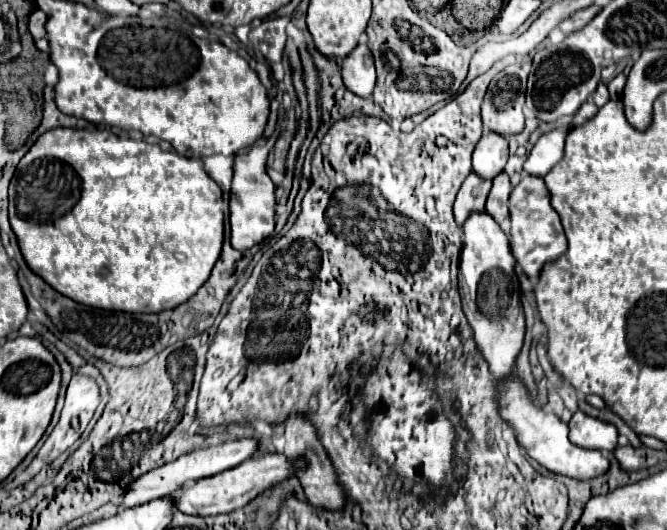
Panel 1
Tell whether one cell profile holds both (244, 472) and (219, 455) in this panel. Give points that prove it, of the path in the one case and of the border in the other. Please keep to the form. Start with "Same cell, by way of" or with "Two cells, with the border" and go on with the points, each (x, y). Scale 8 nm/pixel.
Two cells, with the border (173, 498), (180, 495), (184, 486), (190, 486), (197, 479), (216, 475), (236, 467), (239, 463), (252, 458), (258, 452)

